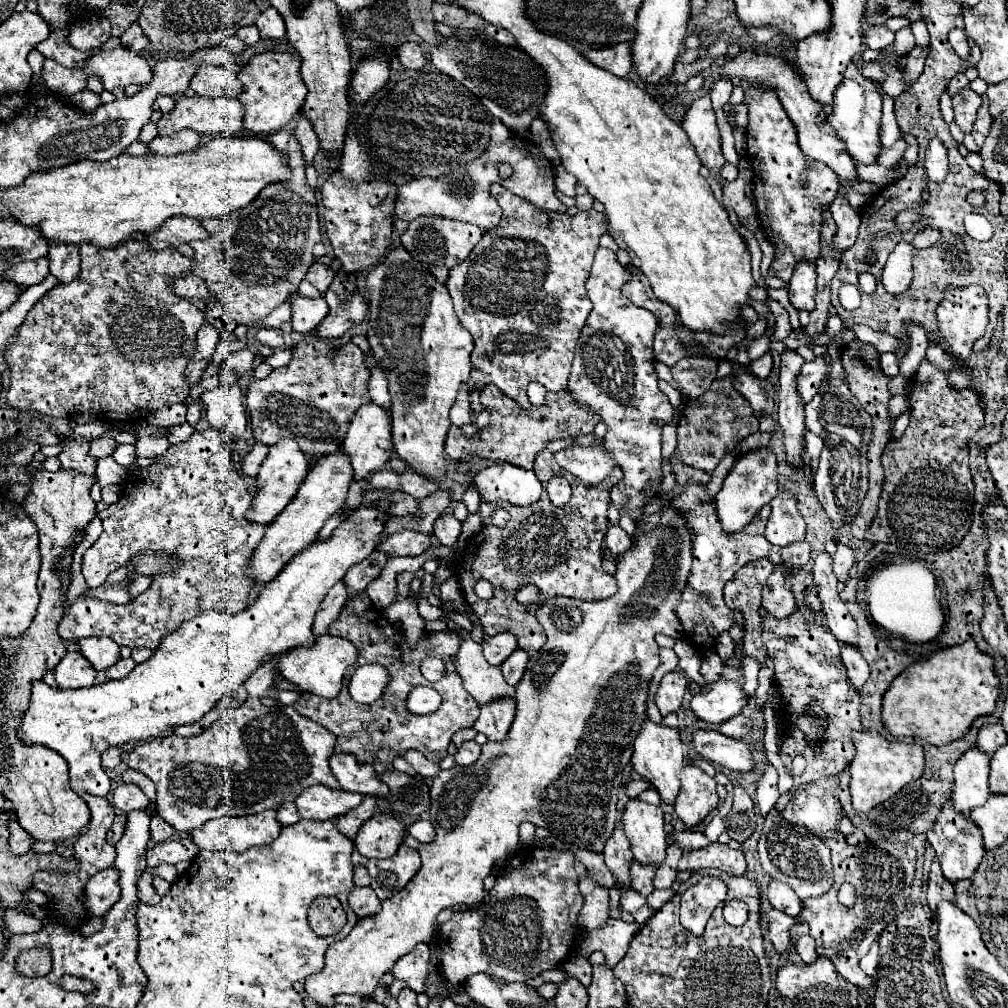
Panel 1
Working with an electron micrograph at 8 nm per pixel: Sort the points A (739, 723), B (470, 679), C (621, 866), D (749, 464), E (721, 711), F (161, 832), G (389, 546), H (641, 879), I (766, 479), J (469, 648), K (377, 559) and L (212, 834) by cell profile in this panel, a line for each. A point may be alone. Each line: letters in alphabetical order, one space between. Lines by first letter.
A
B J
C
D I
E
F
G
H
K
L

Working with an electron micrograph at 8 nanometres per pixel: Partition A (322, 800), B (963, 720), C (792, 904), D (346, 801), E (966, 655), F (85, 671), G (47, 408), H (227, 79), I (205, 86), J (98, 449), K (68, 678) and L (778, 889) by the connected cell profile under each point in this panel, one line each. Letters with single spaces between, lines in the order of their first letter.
A D
B E
C L
F K
G
H I
J

